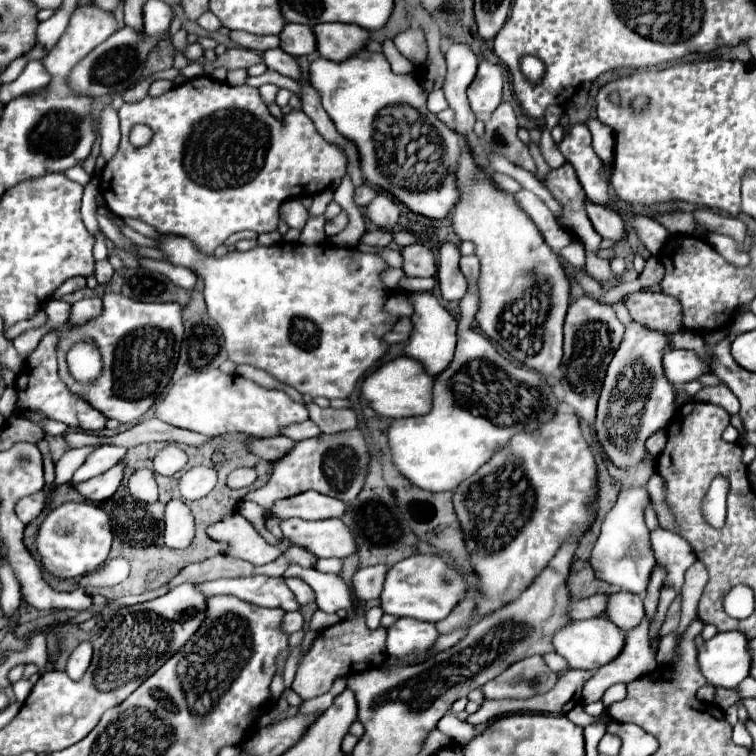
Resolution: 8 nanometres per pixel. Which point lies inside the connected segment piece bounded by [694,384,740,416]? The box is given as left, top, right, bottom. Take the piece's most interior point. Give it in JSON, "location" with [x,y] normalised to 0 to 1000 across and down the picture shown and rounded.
{"location":[952,522]}

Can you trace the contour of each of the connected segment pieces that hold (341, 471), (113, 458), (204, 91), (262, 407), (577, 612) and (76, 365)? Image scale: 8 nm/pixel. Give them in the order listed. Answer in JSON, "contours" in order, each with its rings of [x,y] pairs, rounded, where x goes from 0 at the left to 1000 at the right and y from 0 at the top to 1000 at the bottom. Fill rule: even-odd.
{"contours":[[[[479,569],[423,574],[421,579],[397,582],[384,601],[362,611],[362,624],[357,638],[344,647],[327,652],[319,664],[336,663],[353,676],[366,661],[392,656],[405,648],[418,648],[431,653],[442,651],[447,661],[466,664],[476,653],[484,638],[487,619],[489,619],[489,595]]],[[[135,590],[122,595],[116,601],[122,603],[122,632],[146,622],[151,614],[156,614],[164,606],[164,601],[167,601],[167,593],[156,593],[156,590]]],[[[267,101],[230,114],[209,130],[193,127],[180,138],[164,138],[156,151],[161,172],[159,198],[138,220],[132,241],[143,278],[159,288],[185,288],[212,310],[241,310],[257,317],[270,336],[280,336],[286,325],[317,304],[336,304],[341,310],[368,304],[368,275],[376,265],[423,257],[458,230],[452,198],[431,190],[402,148],[386,146],[376,159],[365,159],[347,135],[341,116],[325,111],[302,114]],[[188,161],[204,172],[204,183],[198,190],[180,196],[169,188],[169,177],[177,164]]],[[[291,487],[259,492],[238,500],[222,521],[209,532],[204,550],[225,563],[251,566],[254,571],[270,577],[291,577],[299,571],[278,569],[310,569],[325,571],[339,579],[370,577],[384,561],[397,561],[407,556],[407,542],[402,534],[389,532],[378,519],[349,513],[333,503],[315,495],[296,495]]],[[[788,786],[765,796],[757,796],[754,802],[754,817],[759,820],[772,820],[772,817],[788,817],[802,810],[804,788],[802,786]]],[[[98,455],[90,466],[90,487],[103,505],[122,505],[122,500],[130,500],[130,495],[135,492],[135,481],[130,463],[124,463],[124,455]]]]}

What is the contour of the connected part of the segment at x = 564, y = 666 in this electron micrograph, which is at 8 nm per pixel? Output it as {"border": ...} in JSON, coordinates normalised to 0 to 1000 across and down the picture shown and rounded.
{"border":[[[725,865],[725,868],[720,868],[722,870],[722,878],[735,889],[735,892],[743,892],[743,889],[749,889],[754,881],[751,881],[751,876],[743,870],[743,868],[738,868],[738,865]]]}

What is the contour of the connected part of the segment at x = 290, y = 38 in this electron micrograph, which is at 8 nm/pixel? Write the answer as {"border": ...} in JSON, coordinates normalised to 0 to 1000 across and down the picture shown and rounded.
{"border":[[[378,32],[370,45],[370,63],[384,74],[405,74],[418,66],[418,48],[410,34]]]}

